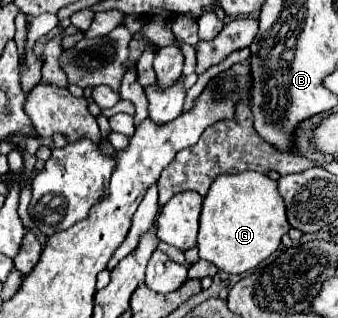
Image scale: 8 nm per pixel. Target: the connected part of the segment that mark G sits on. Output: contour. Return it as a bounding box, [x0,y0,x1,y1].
[198,172,288,274]

